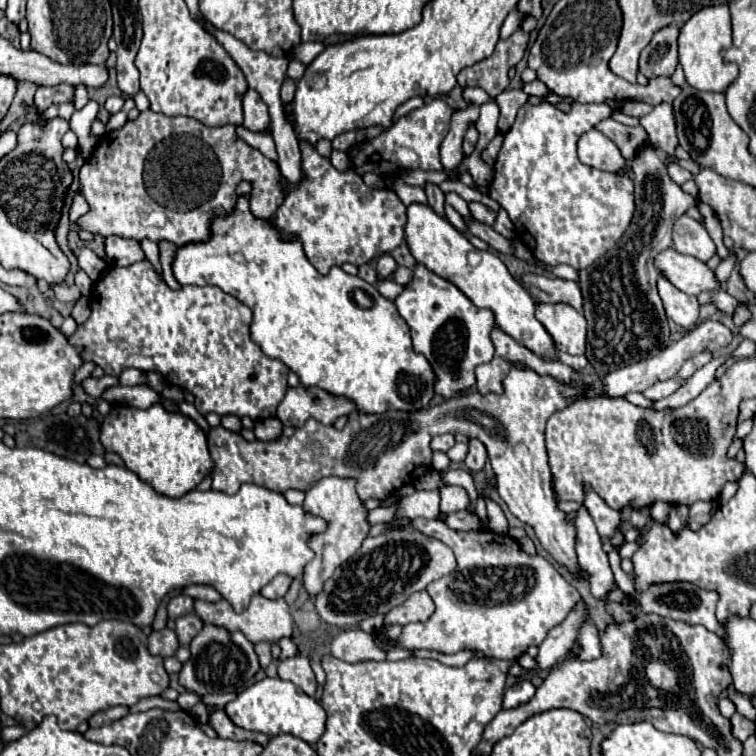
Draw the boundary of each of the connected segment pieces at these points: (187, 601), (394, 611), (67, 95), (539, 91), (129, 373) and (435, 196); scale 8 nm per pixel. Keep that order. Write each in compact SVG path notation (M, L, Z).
M178 595L178 597L170 599L170 603L168 603L168 617L170 619L176 619L176 617L192 613L192 611L194 611L194 599L188 595Z
M420 591L418 595L410 595L406 603L400 603L398 607L392 607L386 613L386 623L398 623L406 625L412 621L426 621L434 613L434 603L426 591Z
M38 87L34 95L34 105L38 111L54 105L74 101L74 87Z
M532 81L532 83L526 83L524 85L524 89L522 89L524 93L528 93L528 95L536 95L536 97L544 97L544 95L548 95L550 91L546 89L546 85L542 83L542 81Z
M126 369L122 375L120 375L120 383L122 385L142 385L146 383L146 377L142 371L138 369Z
M426 183L424 185L424 191L426 191L426 197L428 197L428 205L444 217L444 193L442 189L436 185L436 183Z

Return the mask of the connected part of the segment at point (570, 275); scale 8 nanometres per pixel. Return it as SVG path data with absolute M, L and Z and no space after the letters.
M556 265L556 267L548 267L548 271L552 271L556 277L560 279L570 279L570 281L578 281L578 271L570 265Z

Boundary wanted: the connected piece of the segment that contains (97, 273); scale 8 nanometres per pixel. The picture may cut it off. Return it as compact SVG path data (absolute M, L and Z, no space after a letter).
M86 247L78 253L78 265L80 265L80 269L84 269L88 273L88 277L92 281L102 279L102 275L106 273L106 267L108 267L104 259L100 259L94 251L90 251Z

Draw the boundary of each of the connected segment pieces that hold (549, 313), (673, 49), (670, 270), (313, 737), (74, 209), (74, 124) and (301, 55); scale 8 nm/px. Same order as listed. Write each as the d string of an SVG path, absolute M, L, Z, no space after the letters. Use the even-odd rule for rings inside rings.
M536 303L536 319L550 333L556 351L584 355L586 319L566 303Z
M668 25L660 29L640 53L640 73L646 79L670 77L678 63L678 27Z
M674 247L662 251L656 257L656 267L680 291L688 295L700 295L702 291L722 289L722 281L718 281L716 273L706 263L702 263L700 259L694 259L692 255L682 255Z
M266 677L258 683L254 683L252 687L244 689L234 701L230 701L226 705L226 713L234 725L238 725L246 731L258 731L258 733L264 733L270 737L288 733L288 735L300 737L302 741L306 741L310 745L316 745L326 729L326 711L322 709L322 705L318 701L314 701L312 697L308 697L294 683L282 681L278 677L276 679Z
M76 193L74 199L72 199L72 205L70 205L70 223L74 223L86 211L88 211L88 203L86 203L84 195L82 193Z
M90 100L90 103L80 109L80 111L74 111L72 119L70 119L70 129L76 133L78 141L82 143L82 151L84 151L84 159L88 159L92 155L92 149L96 145L98 139L90 137L90 125L92 121L96 119L96 113L99 111L99 104L96 101Z
M300 43L298 47L294 47L292 57L304 65L308 65L316 55L320 55L324 49L322 43Z

